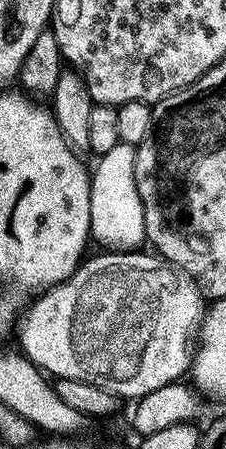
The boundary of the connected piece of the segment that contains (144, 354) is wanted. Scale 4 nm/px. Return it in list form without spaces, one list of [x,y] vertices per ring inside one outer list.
[[[101,251],[98,257],[82,260],[77,269],[69,276],[68,281],[52,288],[44,290],[36,298],[37,302],[25,313],[25,318],[20,318],[19,328],[16,330],[17,337],[21,340],[20,352],[31,364],[44,371],[50,378],[69,378],[81,380],[83,383],[94,384],[103,391],[111,392],[120,399],[133,397],[140,399],[146,397],[151,391],[159,391],[159,387],[172,385],[180,382],[181,377],[190,372],[191,362],[195,352],[195,342],[199,337],[202,320],[207,312],[207,301],[203,296],[201,288],[193,280],[182,273],[180,269],[173,268],[163,257],[154,255],[152,252],[141,253],[142,251]]]

